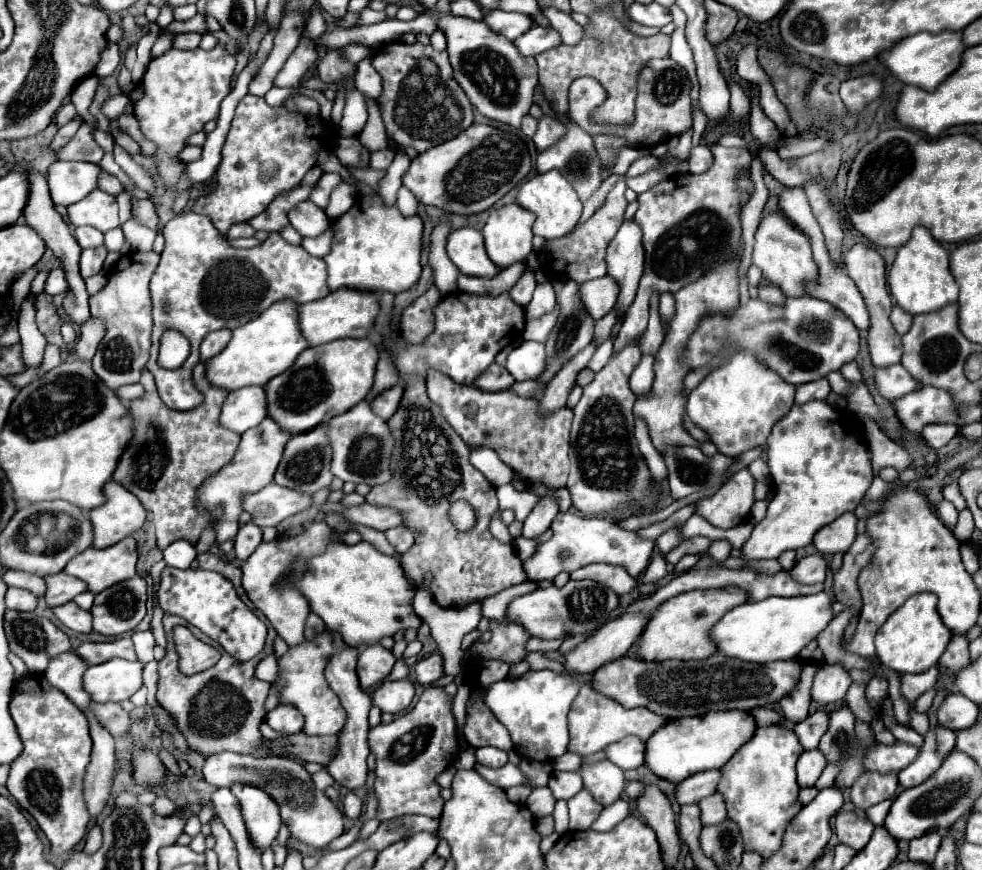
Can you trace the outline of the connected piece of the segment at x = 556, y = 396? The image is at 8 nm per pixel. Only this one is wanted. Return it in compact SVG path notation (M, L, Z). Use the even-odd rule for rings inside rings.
M590 342L574 358L570 358L570 362L566 362L566 366L562 366L562 370L550 380L550 384L542 396L542 412L550 412L550 410L566 406L568 394L576 386L576 374L588 366L596 346L598 346L596 342Z

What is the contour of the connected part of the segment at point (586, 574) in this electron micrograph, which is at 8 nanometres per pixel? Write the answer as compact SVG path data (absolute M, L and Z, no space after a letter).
M588 564L586 568L572 572L570 576L574 580L582 580L582 578L596 580L596 582L608 586L610 590L614 590L618 596L636 588L636 578L632 578L624 568L612 566L612 564Z

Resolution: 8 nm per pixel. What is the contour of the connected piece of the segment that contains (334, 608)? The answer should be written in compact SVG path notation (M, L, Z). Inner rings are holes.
M364 540L354 546L332 544L330 550L314 556L298 588L310 602L310 610L318 614L330 630L338 632L348 646L358 650L386 636L394 636L400 630L418 630L422 624L412 608L416 590L410 586L400 562L378 552Z

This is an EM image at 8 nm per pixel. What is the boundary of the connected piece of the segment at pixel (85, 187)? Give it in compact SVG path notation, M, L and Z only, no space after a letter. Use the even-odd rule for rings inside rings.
M54 162L48 168L50 198L58 206L70 206L96 188L100 166L88 162Z

